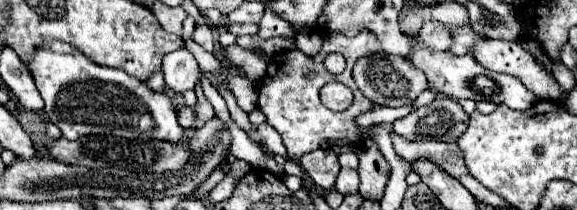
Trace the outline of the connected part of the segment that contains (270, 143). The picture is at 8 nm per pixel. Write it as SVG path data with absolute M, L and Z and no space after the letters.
M262 123L256 131L258 131L258 135L260 135L260 143L262 143L266 149L270 149L274 155L282 155L284 159L288 159L286 147L284 147L280 135L278 135L268 123Z

